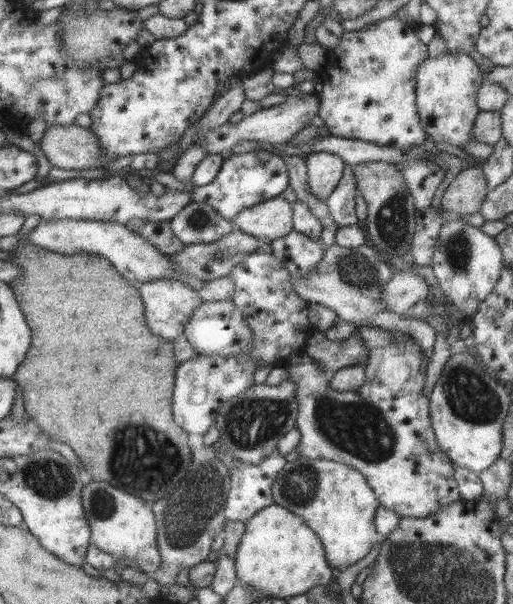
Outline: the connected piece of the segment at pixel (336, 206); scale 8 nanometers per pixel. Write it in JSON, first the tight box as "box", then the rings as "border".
{"box":[324,165,357,227],"border":[[[344,165],[338,184],[324,202],[326,208],[328,208],[329,217],[338,227],[356,224],[357,218],[354,213],[356,194],[352,166]]]}

